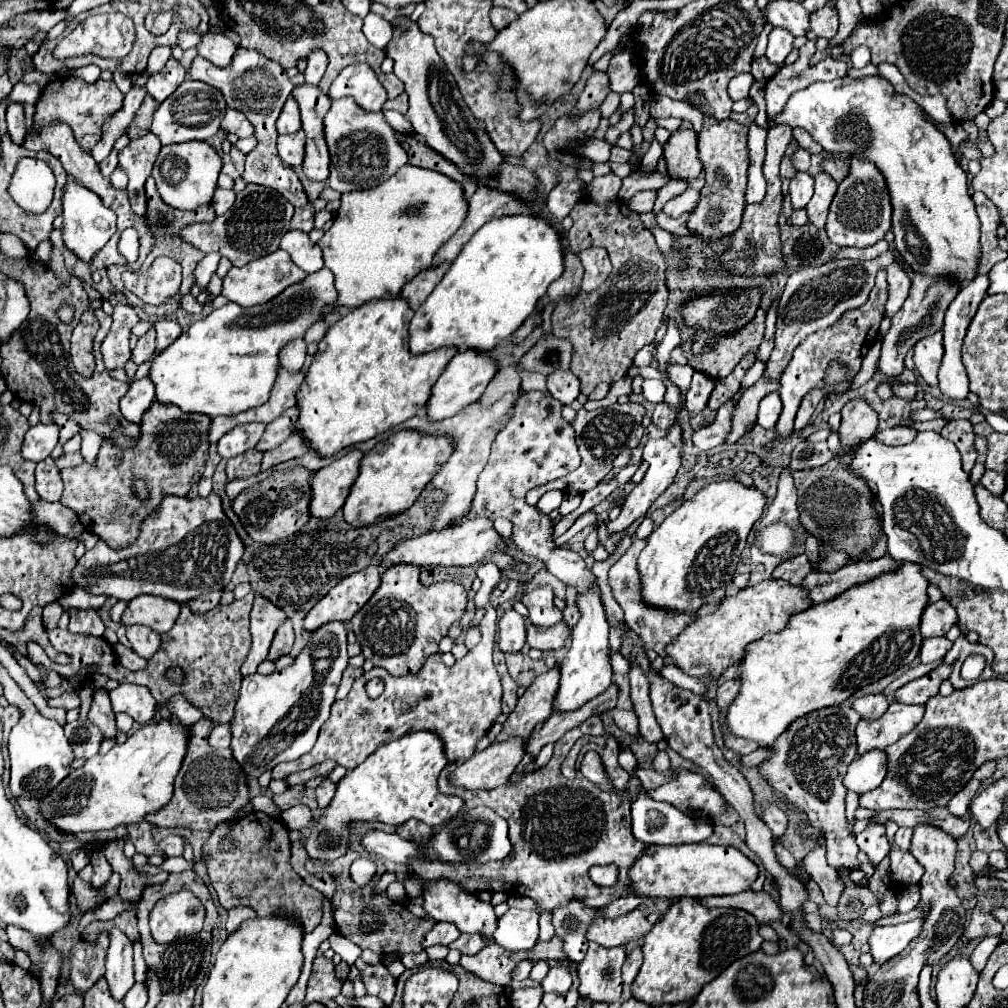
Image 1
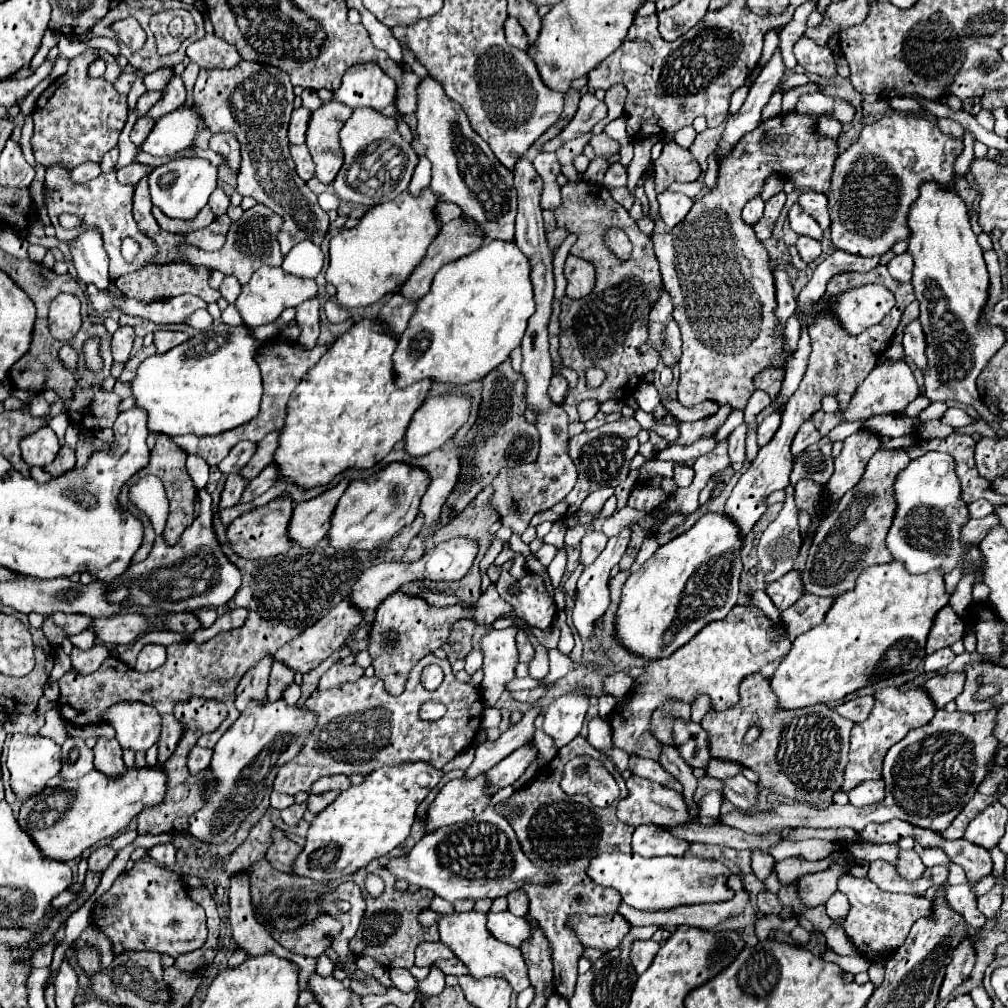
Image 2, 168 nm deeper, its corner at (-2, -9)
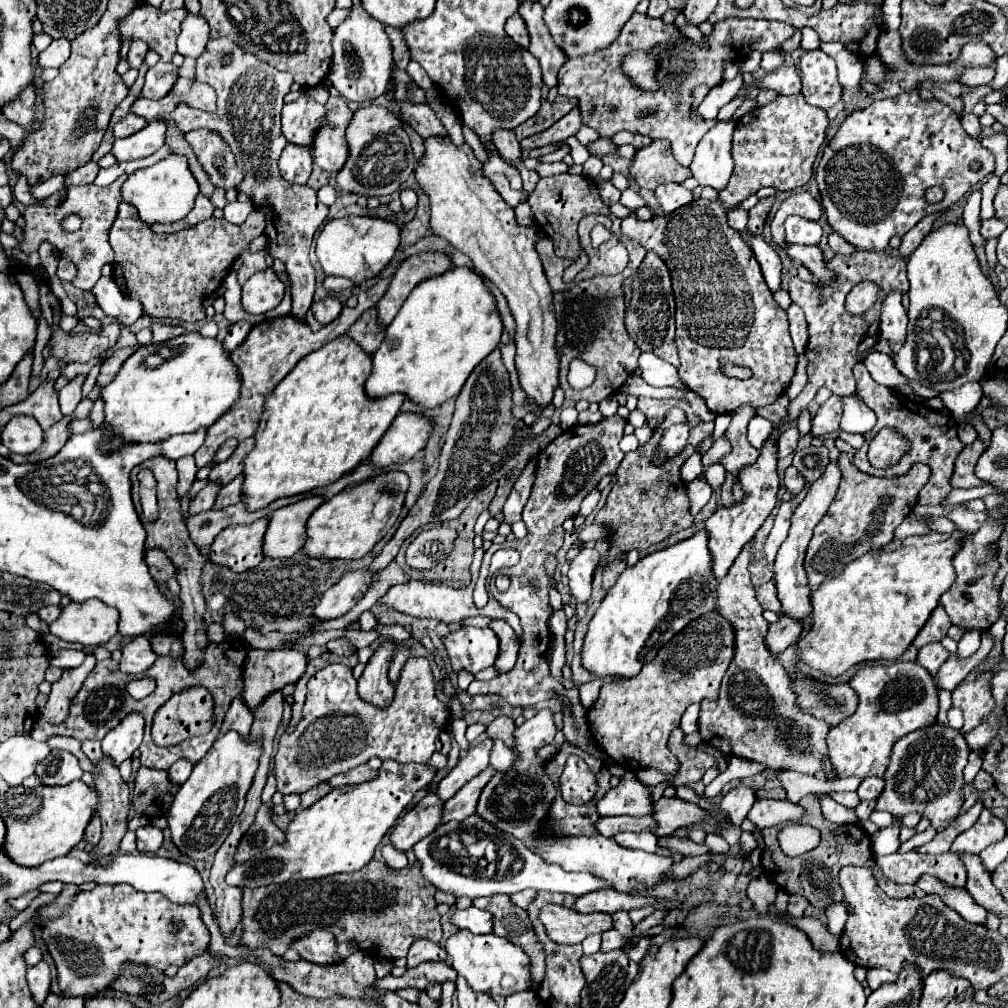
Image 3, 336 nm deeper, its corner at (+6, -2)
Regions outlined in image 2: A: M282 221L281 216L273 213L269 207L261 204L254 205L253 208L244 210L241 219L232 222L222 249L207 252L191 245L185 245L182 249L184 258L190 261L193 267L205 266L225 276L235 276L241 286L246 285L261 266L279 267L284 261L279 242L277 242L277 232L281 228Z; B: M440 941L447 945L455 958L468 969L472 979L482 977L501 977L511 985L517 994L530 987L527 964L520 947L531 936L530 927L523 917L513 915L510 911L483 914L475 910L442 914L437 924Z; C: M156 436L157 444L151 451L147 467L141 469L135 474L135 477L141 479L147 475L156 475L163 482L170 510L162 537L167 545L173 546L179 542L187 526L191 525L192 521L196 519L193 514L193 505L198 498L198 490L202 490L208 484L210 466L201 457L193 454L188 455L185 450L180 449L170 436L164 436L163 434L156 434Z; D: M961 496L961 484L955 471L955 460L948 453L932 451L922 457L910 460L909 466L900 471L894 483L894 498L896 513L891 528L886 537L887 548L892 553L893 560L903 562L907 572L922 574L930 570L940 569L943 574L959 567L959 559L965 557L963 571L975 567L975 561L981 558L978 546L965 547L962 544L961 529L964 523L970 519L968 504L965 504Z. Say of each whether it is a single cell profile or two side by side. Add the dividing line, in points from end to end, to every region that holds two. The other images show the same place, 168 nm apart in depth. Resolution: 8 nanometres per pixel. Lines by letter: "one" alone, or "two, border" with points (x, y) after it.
A: one
B: two, border (486, 914), (486, 929), (499, 940), (519, 948)
C: two, border (188, 455), (185, 460), (187, 471), (192, 483), (198, 489)
D: one

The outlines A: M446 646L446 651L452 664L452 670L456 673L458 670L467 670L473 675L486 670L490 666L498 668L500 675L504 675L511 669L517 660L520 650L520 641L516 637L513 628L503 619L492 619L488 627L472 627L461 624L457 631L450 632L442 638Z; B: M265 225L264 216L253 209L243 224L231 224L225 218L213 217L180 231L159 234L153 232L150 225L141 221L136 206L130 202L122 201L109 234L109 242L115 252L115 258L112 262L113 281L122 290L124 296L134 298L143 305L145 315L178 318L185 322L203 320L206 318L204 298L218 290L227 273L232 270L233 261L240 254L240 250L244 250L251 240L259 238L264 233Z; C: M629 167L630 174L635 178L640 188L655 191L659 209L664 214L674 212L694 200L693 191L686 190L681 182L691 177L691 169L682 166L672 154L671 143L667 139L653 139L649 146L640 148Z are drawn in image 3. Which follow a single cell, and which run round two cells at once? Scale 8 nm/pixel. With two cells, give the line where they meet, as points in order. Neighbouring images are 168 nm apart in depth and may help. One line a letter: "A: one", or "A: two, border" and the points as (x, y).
A: two, border (487, 627), (496, 635), (499, 643), (498, 655), (494, 665)
B: one
C: two, border (680, 183), (674, 181), (661, 183), (653, 190)

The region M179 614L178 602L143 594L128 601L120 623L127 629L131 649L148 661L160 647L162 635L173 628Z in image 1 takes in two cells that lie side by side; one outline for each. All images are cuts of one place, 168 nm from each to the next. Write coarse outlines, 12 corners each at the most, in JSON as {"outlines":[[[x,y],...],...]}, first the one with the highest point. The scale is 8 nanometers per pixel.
{"outlines":[[[161,596],[128,601],[120,623],[159,635],[173,628],[180,605]],[[127,625],[131,649],[147,661],[162,635],[143,625]]]}

